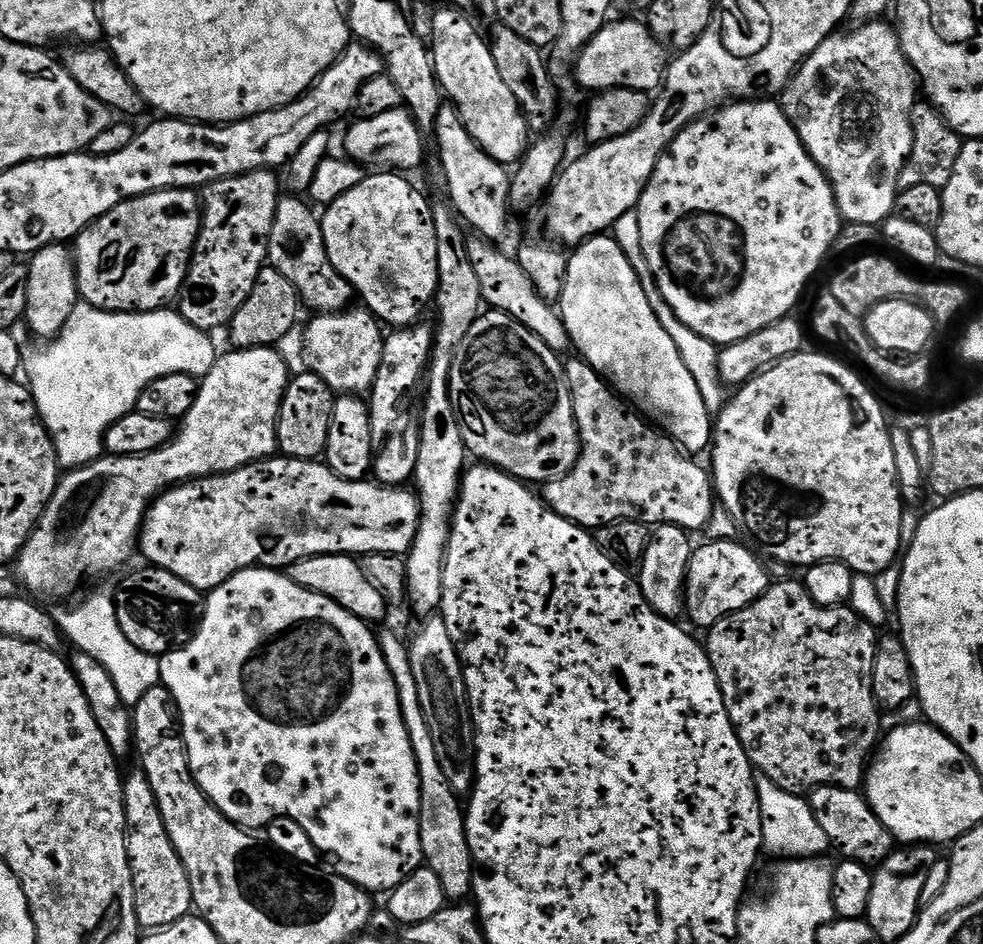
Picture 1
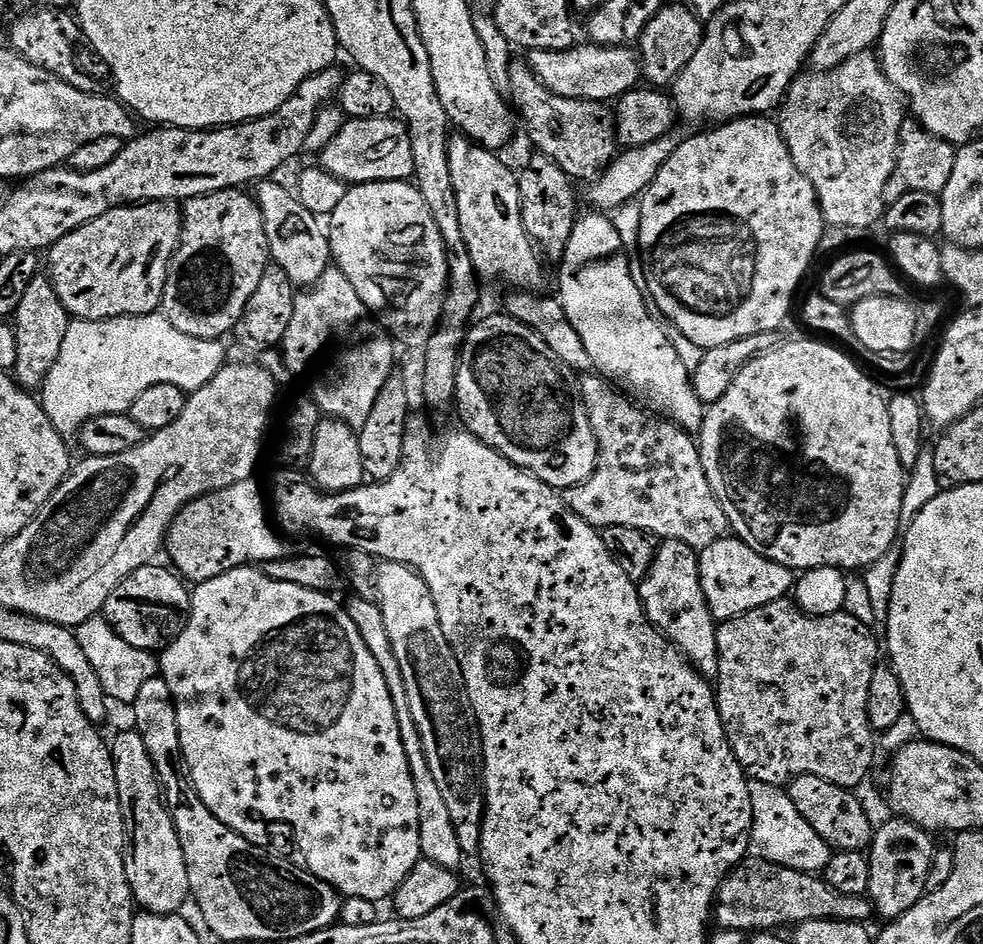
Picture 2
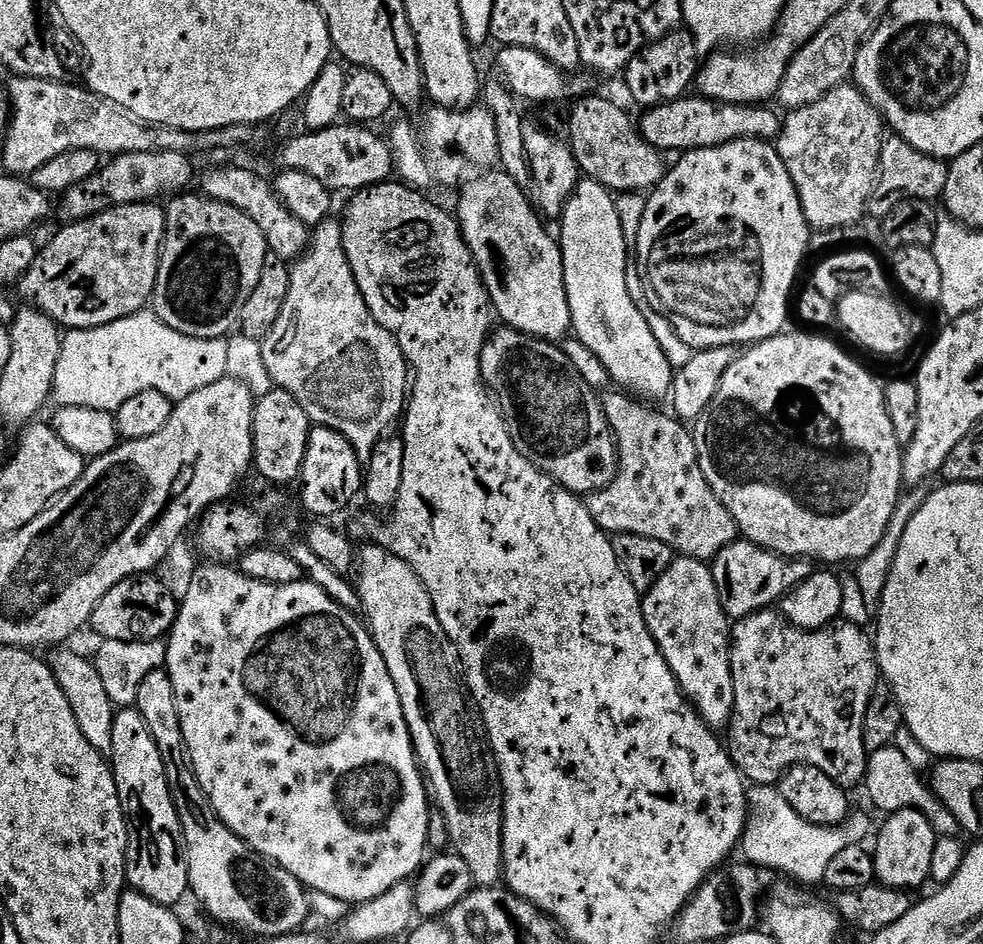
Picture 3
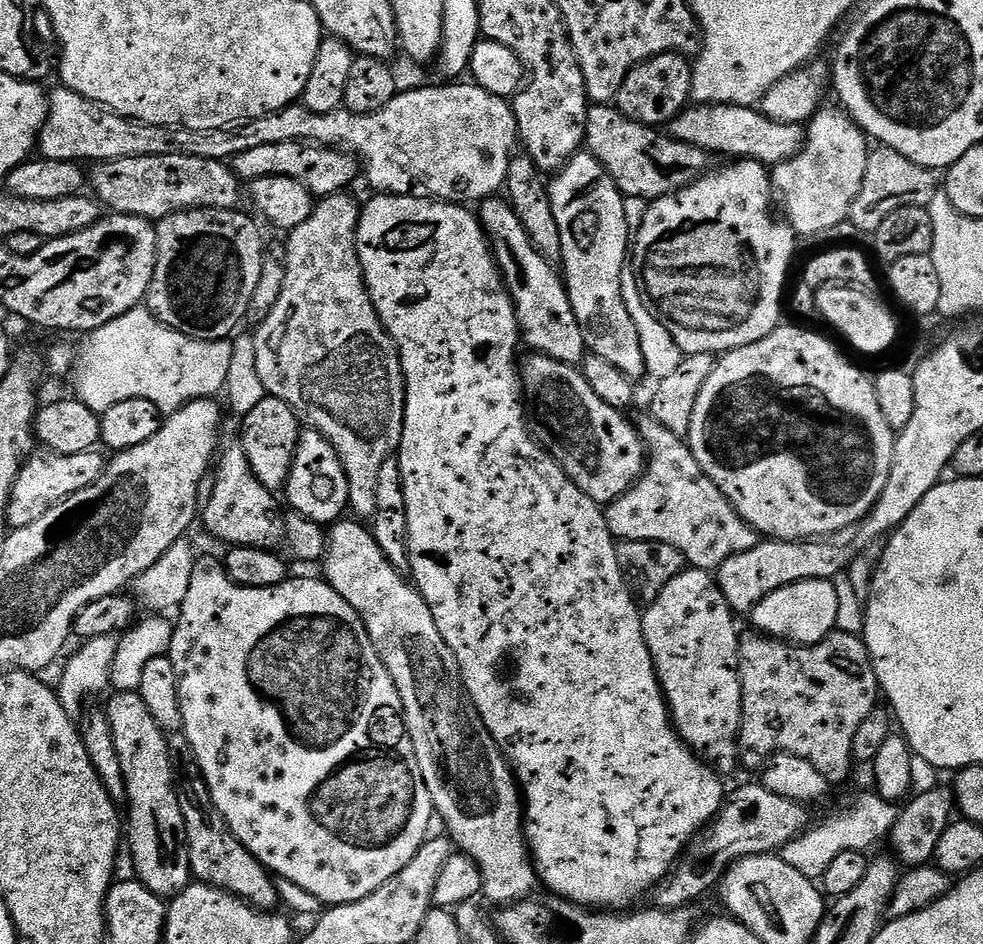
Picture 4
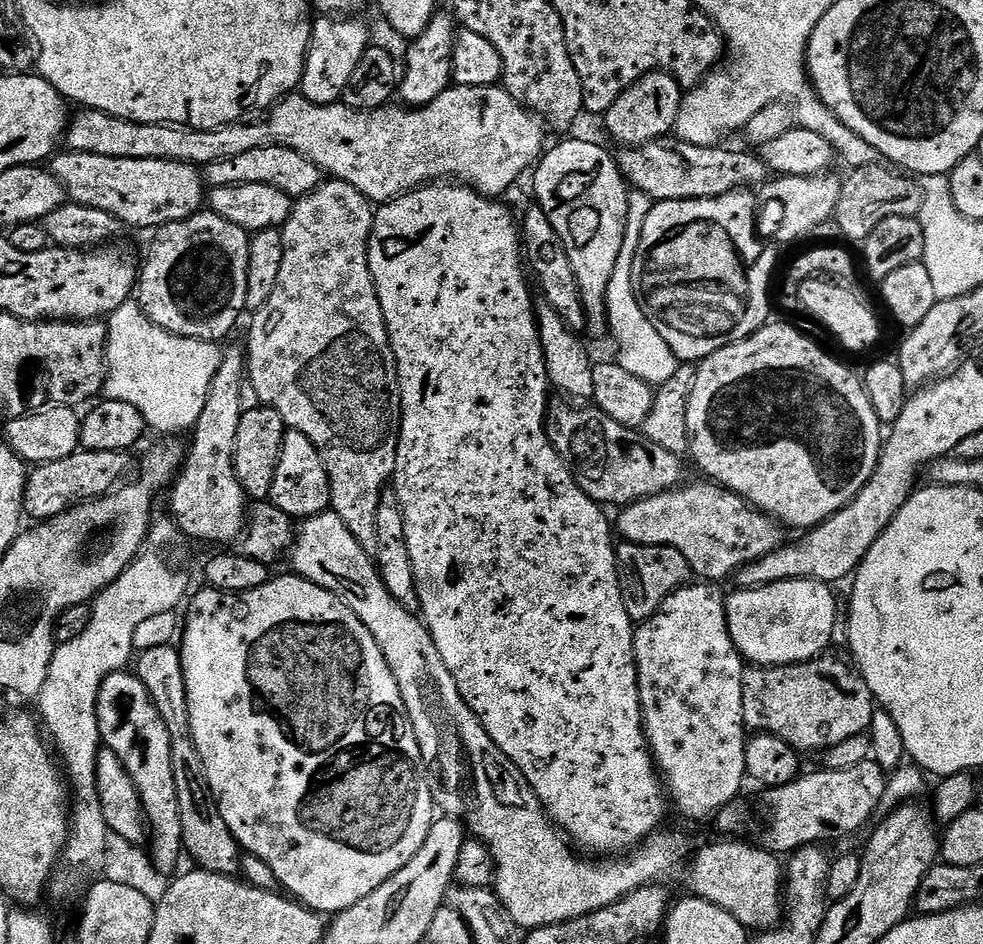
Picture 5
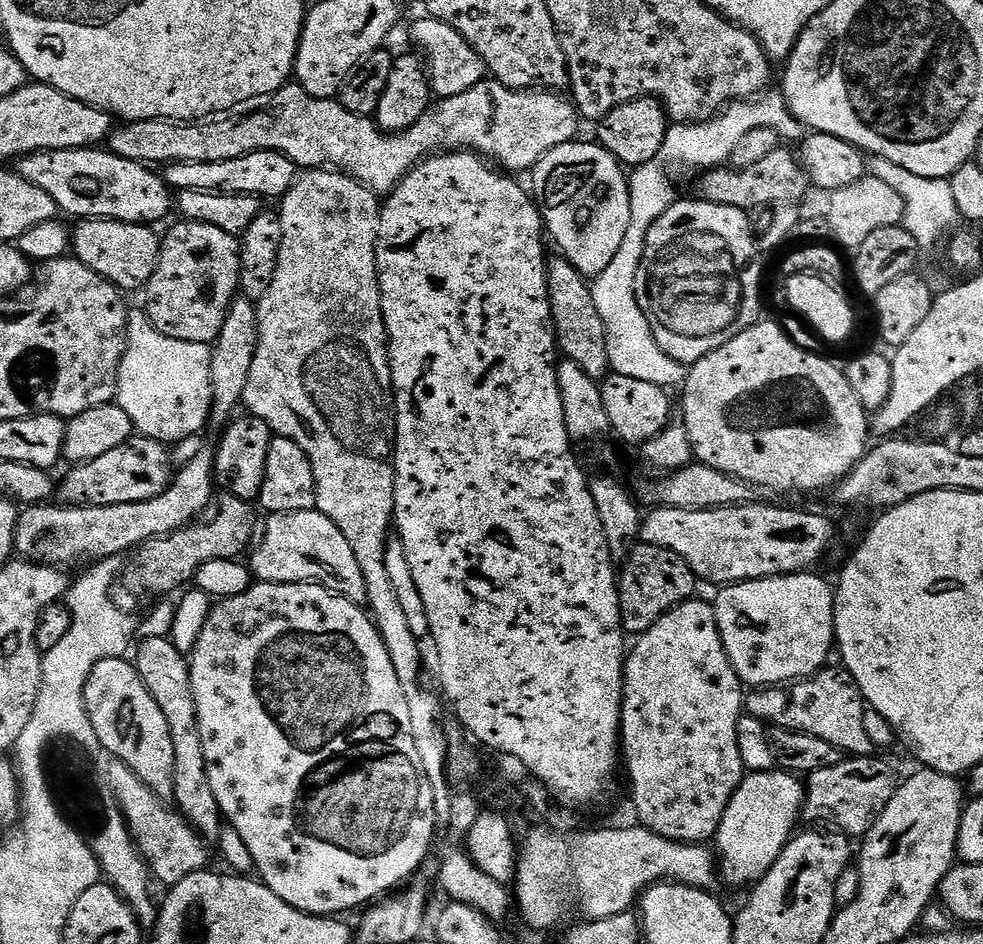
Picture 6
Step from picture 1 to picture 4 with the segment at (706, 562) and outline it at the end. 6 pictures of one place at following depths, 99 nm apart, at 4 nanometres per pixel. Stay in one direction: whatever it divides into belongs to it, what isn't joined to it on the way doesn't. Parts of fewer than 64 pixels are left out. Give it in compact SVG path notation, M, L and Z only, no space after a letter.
M771 538L761 539L760 543L754 546L754 550L746 550L742 554L734 554L734 558L726 558L726 562L722 562L722 566L715 573L716 583L719 584L722 594L726 598L726 602L732 607L733 613L744 614L751 613L754 606L758 606L758 602L762 602L762 598L766 598L766 594L774 594L774 590L782 590L782 586L790 586L794 582L802 582L803 580L830 580L833 581L835 576L847 572L851 566L854 557L854 549L848 544L832 544L836 542L801 542L798 540L774 540Z

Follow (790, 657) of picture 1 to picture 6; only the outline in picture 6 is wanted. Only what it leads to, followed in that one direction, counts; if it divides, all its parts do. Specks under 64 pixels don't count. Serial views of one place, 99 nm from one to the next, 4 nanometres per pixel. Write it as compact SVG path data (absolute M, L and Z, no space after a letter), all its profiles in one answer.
M825 666L802 680L761 688L753 691L746 700L747 715L764 721L765 725L814 734L814 738L830 742L849 757L873 755L874 747L866 732L865 711L860 687L840 666Z

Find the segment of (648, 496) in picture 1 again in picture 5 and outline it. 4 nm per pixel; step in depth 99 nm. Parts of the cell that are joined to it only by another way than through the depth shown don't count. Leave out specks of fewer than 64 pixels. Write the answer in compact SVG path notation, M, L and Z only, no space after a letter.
M715 482L704 484L685 483L678 488L671 488L657 496L639 500L633 504L621 507L620 521L615 521L614 528L621 541L642 546L670 546L681 552L686 562L690 562L693 573L704 582L721 582L727 578L735 577L741 568L758 558L766 558L782 543L781 525L767 516L764 512L752 507L747 500L738 494L729 492L727 488L720 487Z

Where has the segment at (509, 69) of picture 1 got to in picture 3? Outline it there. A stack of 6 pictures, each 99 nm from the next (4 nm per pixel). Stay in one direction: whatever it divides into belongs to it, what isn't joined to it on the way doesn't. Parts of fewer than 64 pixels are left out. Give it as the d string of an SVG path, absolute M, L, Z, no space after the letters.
M592 95L577 99L576 109L568 116L566 139L574 158L578 158L581 173L613 194L647 193L662 182L666 171L665 157L642 138L637 121L631 120L614 101Z

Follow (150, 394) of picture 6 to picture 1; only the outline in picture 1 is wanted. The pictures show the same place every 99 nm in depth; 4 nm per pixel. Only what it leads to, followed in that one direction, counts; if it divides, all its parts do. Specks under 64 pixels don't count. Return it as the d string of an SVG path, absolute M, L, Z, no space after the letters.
M77 303L74 314L70 314L59 336L40 346L44 348L29 351L22 365L23 371L28 371L26 383L36 403L40 421L52 435L61 469L85 468L105 455L104 431L118 422L118 418L137 411L138 398L150 382L166 374L203 378L218 359L216 344L208 336L211 335L205 329L186 322L186 318L182 318L176 310L108 312L105 308Z

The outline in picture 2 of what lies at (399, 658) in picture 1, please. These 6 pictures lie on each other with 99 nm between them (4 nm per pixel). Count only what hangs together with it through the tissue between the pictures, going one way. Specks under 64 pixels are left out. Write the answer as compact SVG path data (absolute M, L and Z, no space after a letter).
M351 597L351 601L345 605L354 626L358 626L358 634L366 642L370 654L374 654L374 662L378 662L378 670L382 670L382 678L386 678L386 690L390 690L390 698L394 702L394 710L398 714L398 730L402 734L402 746L408 755L408 765L414 778L414 790L418 794L418 822L420 823L420 855L432 864L453 870L459 869L459 864L466 860L461 844L458 843L458 833L454 830L454 821L450 818L446 798L442 798L442 790L438 790L438 782L430 771L430 762L426 762L426 754L422 746L422 734L418 734L418 725L414 723L414 713L410 710L410 697L406 694L406 678L402 676L402 666L398 664L398 657L394 654L394 646L390 644L390 633L386 630L386 618L382 618L382 610L379 603L367 597Z

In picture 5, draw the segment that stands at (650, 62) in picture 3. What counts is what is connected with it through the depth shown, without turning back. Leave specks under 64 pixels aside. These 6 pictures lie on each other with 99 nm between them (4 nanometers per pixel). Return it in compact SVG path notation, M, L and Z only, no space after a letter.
M651 72L623 92L618 102L614 102L614 106L604 113L602 123L605 130L617 140L617 145L625 148L665 139L675 129L680 103L685 95L685 89L670 73Z

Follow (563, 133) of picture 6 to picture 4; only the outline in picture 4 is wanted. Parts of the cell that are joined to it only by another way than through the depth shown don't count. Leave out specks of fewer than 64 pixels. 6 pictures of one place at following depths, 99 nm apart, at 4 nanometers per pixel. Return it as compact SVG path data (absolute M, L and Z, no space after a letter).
M444 82L441 83L441 88L412 88L409 92L404 92L404 90L397 91L396 97L390 102L386 102L386 106L382 106L382 110L374 110L374 114L354 114L353 112L349 112L345 107L339 108L338 111L331 112L330 114L314 114L314 110L310 110L304 107L303 103L297 102L288 108L273 112L271 116L259 116L257 120L241 123L235 130L231 127L226 127L219 128L218 130L206 130L205 132L195 132L189 128L174 129L163 128L157 124L141 124L139 120L130 120L127 116L118 115L112 109L105 108L103 104L82 98L82 94L78 94L74 90L63 86L56 86L56 89L51 90L48 97L48 117L40 131L38 152L46 160L74 160L77 162L85 162L84 160L103 162L106 160L134 158L135 156L170 156L173 154L177 156L197 156L198 158L210 158L211 160L228 162L242 150L254 150L254 146L270 146L270 142L294 142L295 140L303 140L306 144L327 144L329 148L347 150L362 165L363 179L368 179L369 186L376 188L372 190L375 190L377 193L385 196L413 196L414 198L422 198L423 200L447 200L453 204L472 206L481 200L495 197L499 193L496 191L499 188L501 191L507 185L510 162L518 148L518 133L516 131L516 119L512 113L511 103L505 97L490 94L486 90L479 88L475 82L467 82L468 84L460 83L464 82Z

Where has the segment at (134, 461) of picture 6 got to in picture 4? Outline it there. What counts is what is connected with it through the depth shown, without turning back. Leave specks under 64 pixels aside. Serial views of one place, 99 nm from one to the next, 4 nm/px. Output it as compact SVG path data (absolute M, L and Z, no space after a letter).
M47 450L33 451L21 464L20 473L12 487L8 503L9 529L30 526L30 522L38 522L42 514L58 506L66 498L78 494L78 490L86 490L86 486L94 486L94 482L98 482L98 478L104 472L105 463L105 453L100 450L82 454L58 454Z

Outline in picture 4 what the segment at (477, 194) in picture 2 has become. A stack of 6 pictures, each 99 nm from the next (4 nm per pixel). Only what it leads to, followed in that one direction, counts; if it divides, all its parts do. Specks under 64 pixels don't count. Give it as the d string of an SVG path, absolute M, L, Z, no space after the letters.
M489 198L478 204L478 219L484 227L488 244L492 247L492 257L512 296L512 305L516 311L516 320L520 324L520 338L525 345L529 344L532 352L554 358L558 362L583 365L586 355L584 335L574 318L570 306L568 290L564 287L564 278L554 269L553 261L542 258L526 234L526 226L518 218L511 204L504 198Z

